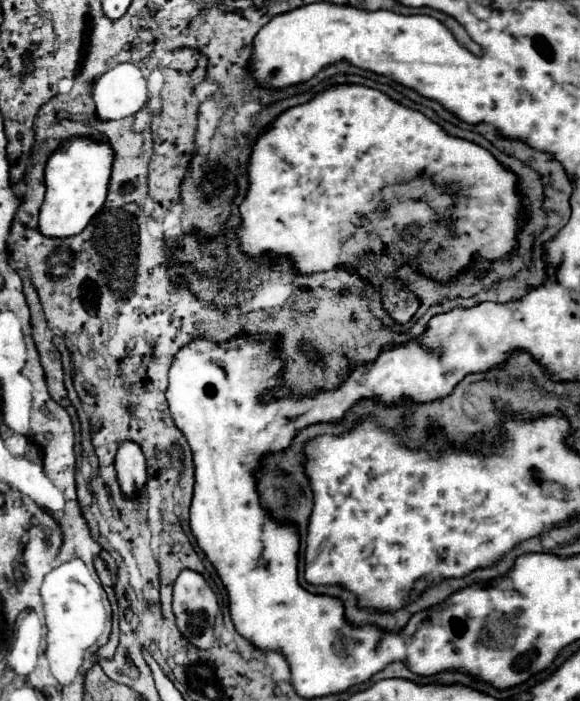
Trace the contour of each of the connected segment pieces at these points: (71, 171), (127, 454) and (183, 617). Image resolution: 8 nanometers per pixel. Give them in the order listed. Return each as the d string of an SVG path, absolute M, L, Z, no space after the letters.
M75 136L65 140L47 160L47 194L39 214L39 230L53 238L79 234L89 224L89 220L101 210L107 198L113 160L115 152L107 140L97 140L93 136Z
M125 440L119 446L117 458L115 458L115 468L117 468L117 478L119 478L119 486L121 486L123 494L127 498L135 498L147 480L145 456L137 442Z
M183 570L173 586L173 612L181 634L197 648L209 648L213 642L213 624L219 612L217 596L205 582L205 578L195 570Z

